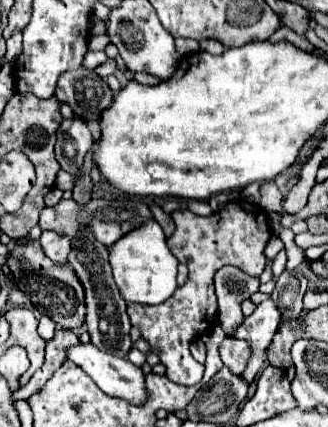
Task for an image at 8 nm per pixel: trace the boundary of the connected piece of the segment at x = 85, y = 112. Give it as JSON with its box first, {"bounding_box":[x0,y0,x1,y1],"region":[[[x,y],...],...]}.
{"bounding_box":[55,70,113,122],"region":[[[75,70],[65,72],[59,82],[55,96],[59,102],[65,102],[73,108],[75,116],[91,122],[99,120],[101,112],[111,106],[113,94],[103,78],[93,70]]]}

